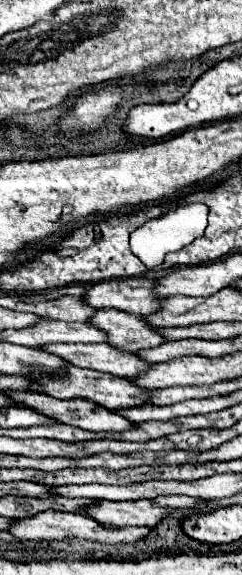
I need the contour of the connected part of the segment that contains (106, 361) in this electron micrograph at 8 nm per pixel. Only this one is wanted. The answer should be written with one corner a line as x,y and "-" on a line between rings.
49,343
49,345
43,345
41,351
57,355
75,367
111,373
111,375
125,377
125,379
135,377
135,373
141,373
143,369
147,369
147,363
139,361
139,357
135,357
133,353
111,349
111,345
107,343
95,343
95,345

